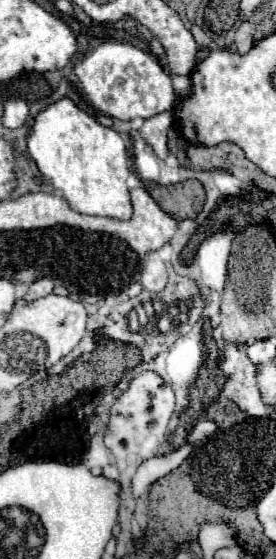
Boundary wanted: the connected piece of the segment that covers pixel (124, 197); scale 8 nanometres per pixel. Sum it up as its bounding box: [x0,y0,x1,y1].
[28,96,132,220]

